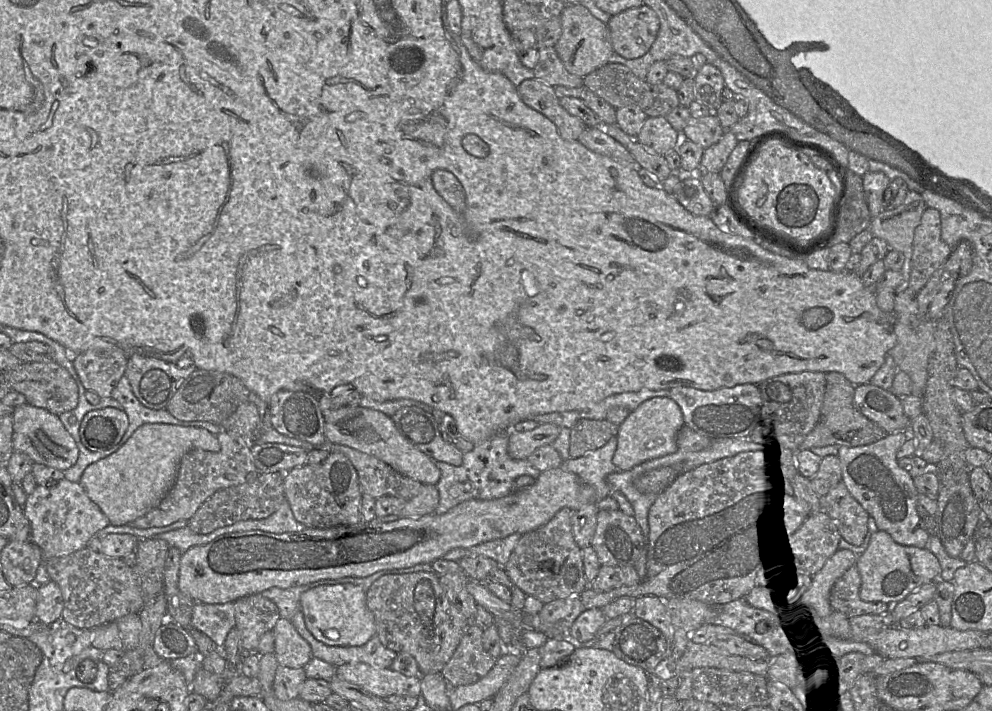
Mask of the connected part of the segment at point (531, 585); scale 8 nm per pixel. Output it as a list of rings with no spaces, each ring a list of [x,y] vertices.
[[[564,507],[545,525],[522,534],[504,566],[515,586],[544,604],[578,594],[590,587],[584,573],[582,548],[573,536],[573,512]]]

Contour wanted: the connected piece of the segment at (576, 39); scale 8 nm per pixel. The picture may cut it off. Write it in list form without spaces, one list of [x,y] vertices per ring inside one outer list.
[[[570,4],[560,13],[562,33],[554,48],[567,71],[581,78],[609,62],[614,53],[608,25],[580,4]]]

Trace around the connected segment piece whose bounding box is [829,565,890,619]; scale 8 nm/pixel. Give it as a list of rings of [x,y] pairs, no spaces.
[[[856,565],[849,568],[833,585],[829,605],[834,612],[844,614],[848,619],[867,614],[883,614],[890,610],[883,602],[864,602],[859,597],[861,577]]]

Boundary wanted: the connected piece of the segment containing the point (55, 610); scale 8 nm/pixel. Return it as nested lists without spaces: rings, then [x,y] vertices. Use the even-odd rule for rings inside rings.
[[[54,581],[38,588],[35,617],[44,627],[50,627],[62,619],[64,599],[60,587]]]

